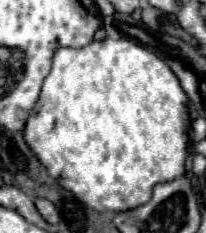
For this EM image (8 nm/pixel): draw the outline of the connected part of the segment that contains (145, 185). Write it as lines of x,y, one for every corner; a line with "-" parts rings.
112,38
94,40
84,48
58,48
54,52
50,74
46,76
46,80
42,84
42,92
40,92
38,102
30,110
30,116
28,116
28,122
24,128
24,140
30,146
30,150
38,156
40,164
48,170
48,174
62,188
70,190
82,204
86,204
98,212
124,212
124,210
138,208
138,206
146,204
150,200
152,188
156,184
172,182
184,174
186,148
188,148
188,134
186,134
188,132
188,106
186,104
188,104
188,98
186,98
186,92
182,90
178,78
162,60
158,60
156,54
134,44
132,40
112,40

